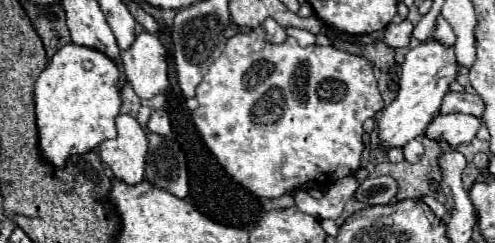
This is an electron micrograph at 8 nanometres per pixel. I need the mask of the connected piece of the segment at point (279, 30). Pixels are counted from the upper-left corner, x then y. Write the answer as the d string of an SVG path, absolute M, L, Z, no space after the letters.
M265 19L265 23L263 23L263 29L265 29L265 33L267 33L267 39L271 41L271 43L283 43L285 39L287 39L287 33L285 33L285 29L275 21L275 19Z

